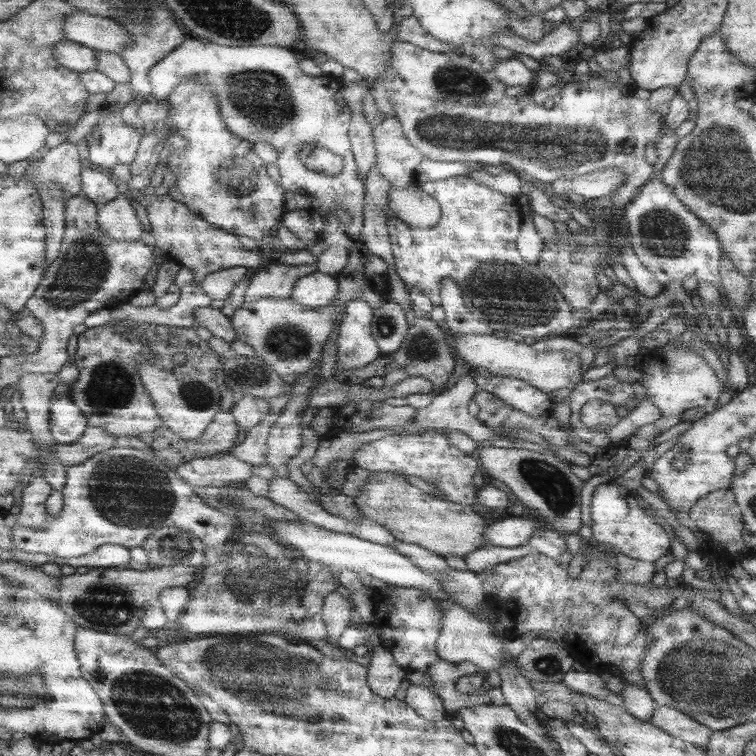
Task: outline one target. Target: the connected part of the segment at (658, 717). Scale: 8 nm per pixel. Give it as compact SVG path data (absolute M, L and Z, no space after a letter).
M657 706L649 722L670 736L693 745L706 746L712 734L707 726L668 706Z

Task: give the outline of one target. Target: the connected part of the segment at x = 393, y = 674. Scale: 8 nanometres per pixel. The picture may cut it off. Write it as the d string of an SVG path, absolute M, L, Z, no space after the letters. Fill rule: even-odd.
M373 622L367 629L369 642L373 645L373 659L369 666L369 683L382 698L394 699L402 688L402 682L410 671L396 662L394 653L387 647L380 629Z

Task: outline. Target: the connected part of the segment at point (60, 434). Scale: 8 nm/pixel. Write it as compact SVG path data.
M68 393L53 398L51 408L52 434L60 445L74 445L84 437L88 428L89 420L82 409L75 403Z

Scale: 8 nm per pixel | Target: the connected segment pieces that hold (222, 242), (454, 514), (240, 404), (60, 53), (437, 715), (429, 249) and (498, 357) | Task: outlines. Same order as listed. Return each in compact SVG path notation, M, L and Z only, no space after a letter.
M166 193L164 198L150 202L146 208L152 218L157 248L161 249L166 257L171 257L196 272L198 284L203 284L208 275L230 268L251 267L257 271L268 266L258 250L248 250L242 245L237 234L210 224L206 218L169 193Z
M372 473L369 483L363 488L357 505L363 510L366 519L372 519L389 528L397 540L419 544L427 550L440 554L466 557L478 548L488 547L485 537L488 527L486 520L474 511L471 505L455 504L426 494L412 486L404 474Z
M251 394L237 399L232 412L236 417L236 423L247 432L254 430L264 418L272 416L269 400Z
M68 39L62 42L55 50L56 56L66 68L70 68L78 73L98 71L99 52L88 48L83 44Z
M412 684L407 690L406 697L407 704L429 721L451 717L444 709L443 703L440 701L440 693L435 688Z
M466 174L450 177L448 180L428 182L434 188L434 196L440 202L440 223L432 229L416 229L406 222L395 217L390 217L390 231L393 249L397 258L397 269L410 287L414 286L424 296L440 306L442 302L441 283L446 278L451 278L458 284L462 291L465 305L474 318L486 323L493 330L514 332L524 338L541 340L551 334L575 334L582 328L587 320L577 320L572 317L573 308L564 300L560 291L544 276L542 269L537 264L528 264L522 260L516 248L516 239L520 231L523 215L517 197L504 196L499 192L490 190L487 186L478 184Z
M469 334L468 336L457 336L452 342L458 362L468 364L473 370L475 368L486 368L488 372L496 376L508 376L524 380L526 384L537 388L545 393L572 388L582 383L581 358L579 355L568 351L539 352L522 341L514 341L508 338L499 338L490 334Z

